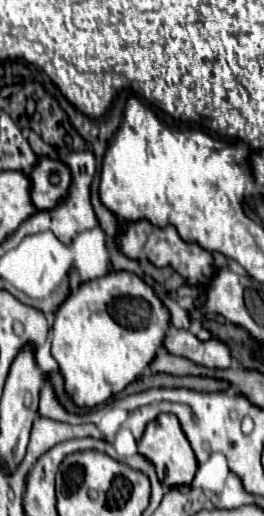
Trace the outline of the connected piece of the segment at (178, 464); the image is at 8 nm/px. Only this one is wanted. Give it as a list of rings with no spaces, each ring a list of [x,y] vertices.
[[[161,413],[157,415],[157,419],[153,419],[147,427],[143,437],[139,439],[139,453],[145,455],[155,467],[157,467],[157,475],[161,475],[161,483],[175,487],[175,485],[187,485],[197,469],[197,459],[195,453],[181,429],[181,423],[175,415],[171,413]]]

